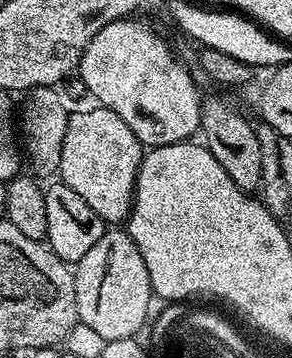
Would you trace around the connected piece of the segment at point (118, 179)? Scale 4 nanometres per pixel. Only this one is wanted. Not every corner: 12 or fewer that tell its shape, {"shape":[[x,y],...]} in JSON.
{"shape":[[74,111],[58,175],[107,225],[129,220],[142,142]]}

